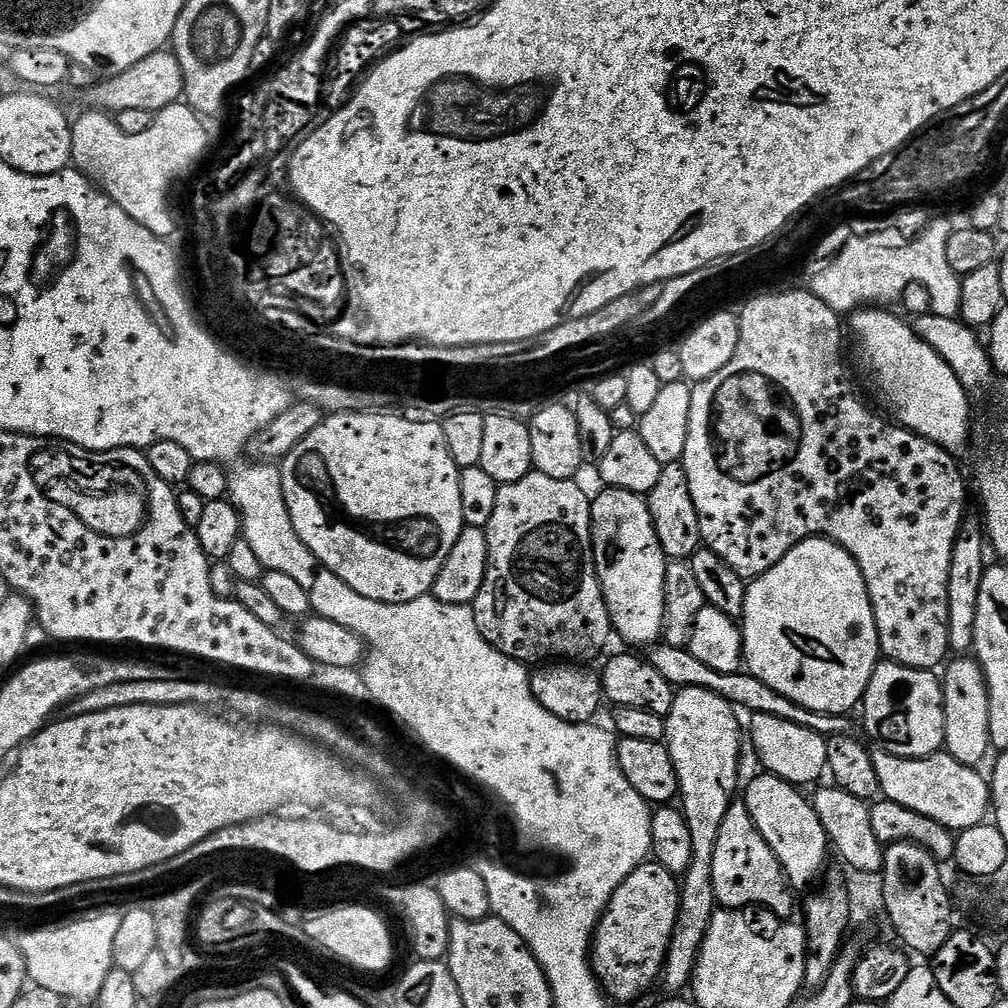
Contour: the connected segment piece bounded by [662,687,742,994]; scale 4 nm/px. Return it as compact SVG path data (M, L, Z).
M686 687L675 693L671 710L665 717L664 743L676 767L680 782L678 800L692 838L692 862L682 876L680 913L662 973L662 984L672 994L679 993L676 992L679 988L687 989L691 985L692 971L696 969L696 959L706 938L706 930L712 915L718 911L712 881L714 846L718 842L718 830L722 830L722 818L726 818L726 810L734 803L732 795L740 780L742 732L735 713L737 711L733 704L714 691Z

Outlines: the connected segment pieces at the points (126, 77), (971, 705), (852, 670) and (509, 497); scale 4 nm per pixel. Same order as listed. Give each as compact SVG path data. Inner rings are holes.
M161 50L150 54L142 62L130 66L124 72L116 72L109 78L101 79L87 93L91 107L103 110L108 114L131 114L147 112L155 114L166 106L177 103L184 94L184 75L176 53L171 50Z
M960 656L956 660L945 667L946 674L942 676L945 749L956 761L977 767L992 743L989 734L988 684L978 660L970 656Z
M814 536L811 540L803 540L800 544L795 544L786 554L786 558L782 558L782 562L778 562L770 570L766 570L766 574L755 577L747 585L744 593L742 631L744 633L744 664L747 671L770 689L789 699L790 702L797 703L798 706L805 707L806 710L823 712L826 715L842 716L851 713L851 708L855 704L857 707L863 701L866 690L870 686L870 678L874 674L877 664L882 660L878 626L860 563L841 544L835 544L823 536Z
M531 471L526 474L526 478L522 478L518 482L510 482L509 484L502 484L498 487L498 502L494 502L494 514L490 514L490 522L486 529L488 534L488 569L486 570L486 578L482 582L482 590L478 594L478 598L474 601L474 611L476 614L476 621L478 622L478 630L486 638L486 642L490 642L492 648L498 649L502 654L506 654L511 660L518 660L525 666L536 666L541 662L592 662L600 651L608 644L608 639L613 639L614 629L612 627L612 619L608 613L608 607L604 601L604 591L600 585L600 579L596 573L596 558L592 554L592 500L587 496L582 489L576 485L575 479L563 480L562 478L550 478L550 474L542 474L538 471Z

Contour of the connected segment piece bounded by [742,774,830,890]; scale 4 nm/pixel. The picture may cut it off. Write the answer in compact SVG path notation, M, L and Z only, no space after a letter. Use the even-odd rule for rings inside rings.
M771 774L759 775L749 782L748 789L745 790L744 797L742 797L742 803L745 808L750 810L762 838L766 838L766 842L770 846L770 850L774 850L774 854L784 868L784 875L788 877L789 885L793 889L799 890L799 888L806 887L816 875L819 877L825 871L826 863L824 864L824 859L827 858L828 852L830 856L828 835L818 818L815 808L812 806L811 799L807 795L804 797L800 793L803 791L797 785L787 784L782 778Z

